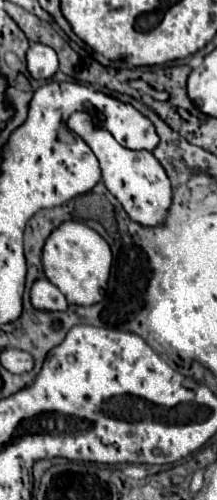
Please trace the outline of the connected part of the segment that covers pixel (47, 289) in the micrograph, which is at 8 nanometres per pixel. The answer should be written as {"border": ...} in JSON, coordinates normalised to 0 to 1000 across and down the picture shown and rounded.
{"border":[[[171,558],[152,566],[143,606],[161,618],[198,618],[198,622],[300,622],[309,618],[309,598],[217,558]]]}

